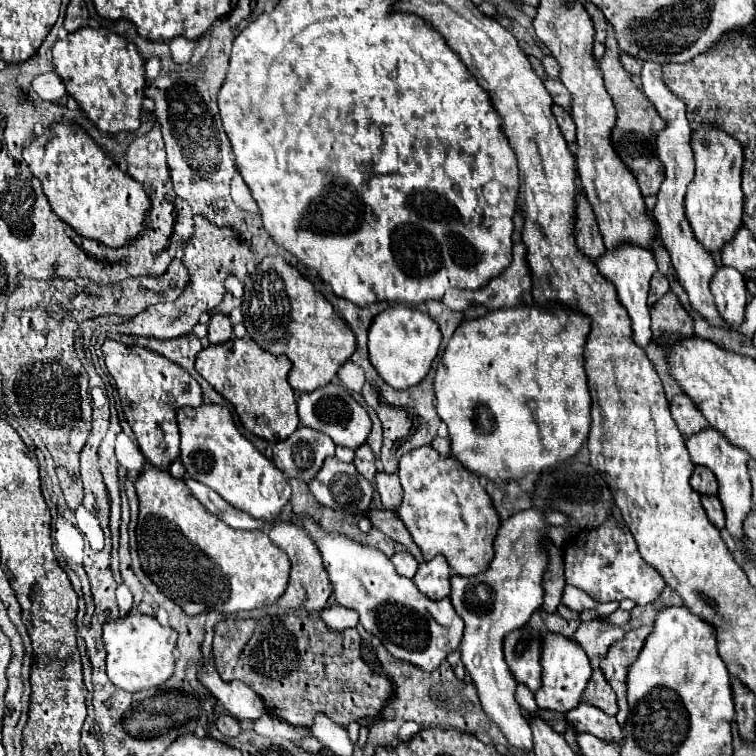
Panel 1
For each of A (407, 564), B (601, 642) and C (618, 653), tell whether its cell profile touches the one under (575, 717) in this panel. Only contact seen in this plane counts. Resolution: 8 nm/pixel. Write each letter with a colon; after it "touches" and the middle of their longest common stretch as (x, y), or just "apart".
A: apart
B: apart
C: touches (617, 721)

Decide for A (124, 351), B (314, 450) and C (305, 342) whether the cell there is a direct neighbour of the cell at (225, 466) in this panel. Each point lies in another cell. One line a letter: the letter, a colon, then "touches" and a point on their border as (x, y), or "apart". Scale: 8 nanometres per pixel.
A: touches (178, 424)
B: touches (280, 470)
C: apart

